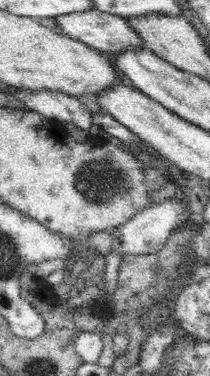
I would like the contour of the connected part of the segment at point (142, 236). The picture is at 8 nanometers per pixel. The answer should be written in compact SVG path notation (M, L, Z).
M166 199L158 204L136 212L126 223L120 224L113 232L111 251L118 252L121 256L125 254L153 254L163 248L169 239L173 229L180 225L182 220L189 221L190 206L185 199Z

